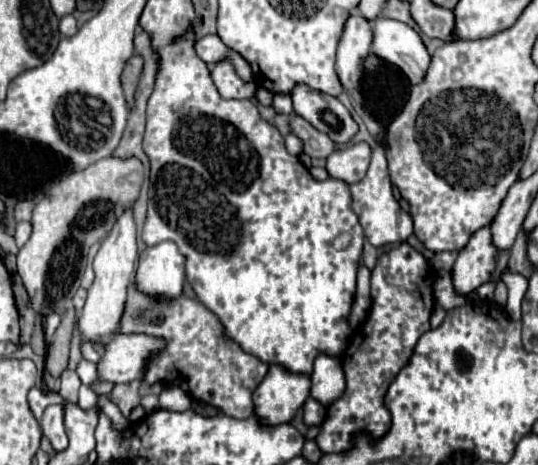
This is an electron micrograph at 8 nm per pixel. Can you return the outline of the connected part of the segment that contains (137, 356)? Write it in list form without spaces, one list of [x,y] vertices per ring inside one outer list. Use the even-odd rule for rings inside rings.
[[[116,334],[116,336],[112,336],[112,340],[108,340],[104,344],[104,356],[98,362],[98,378],[114,382],[114,384],[124,384],[124,382],[140,380],[140,376],[144,374],[146,360],[152,354],[160,352],[164,346],[166,346],[164,340],[154,340],[152,336],[146,336],[146,334],[138,334],[138,336]]]

